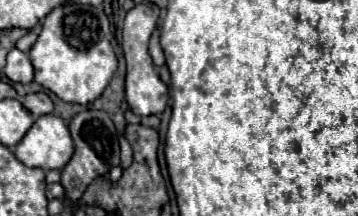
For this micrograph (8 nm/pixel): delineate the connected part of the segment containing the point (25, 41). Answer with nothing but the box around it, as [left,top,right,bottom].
[16,30,38,52]

